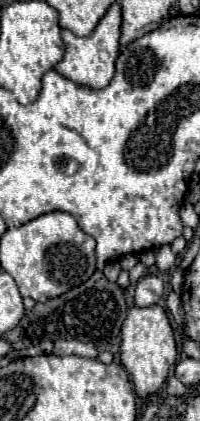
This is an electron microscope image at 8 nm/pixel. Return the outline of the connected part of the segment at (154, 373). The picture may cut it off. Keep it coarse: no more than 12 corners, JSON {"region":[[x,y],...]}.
{"region":[[133,306],[121,364],[143,398],[163,386],[177,344],[167,312]]}

